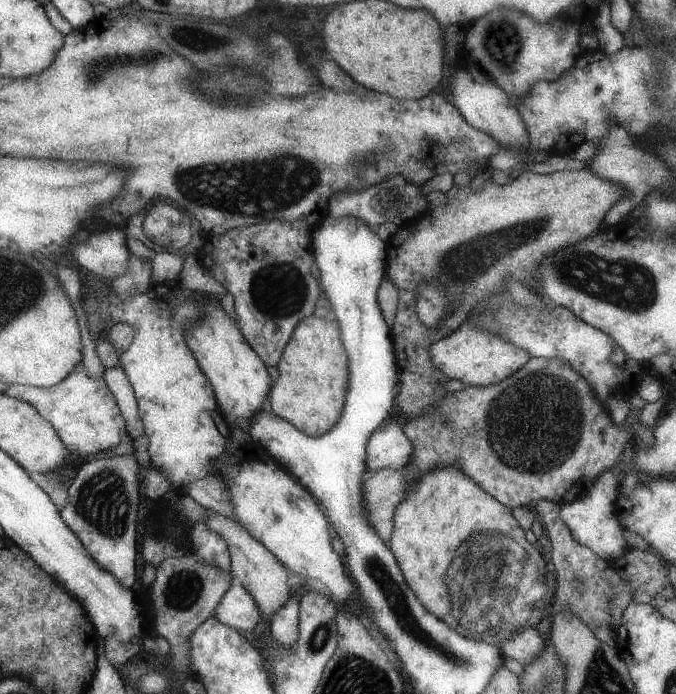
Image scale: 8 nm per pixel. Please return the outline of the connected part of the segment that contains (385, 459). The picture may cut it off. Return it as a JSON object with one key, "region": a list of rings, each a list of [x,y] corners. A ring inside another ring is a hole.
{"region":[[[391,417],[372,432],[367,444],[365,464],[369,472],[384,468],[401,468],[409,462],[412,444],[404,429],[397,422],[389,422]]]}

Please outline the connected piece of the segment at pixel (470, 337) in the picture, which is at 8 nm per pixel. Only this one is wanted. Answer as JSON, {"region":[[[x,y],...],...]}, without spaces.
{"region":[[[465,317],[461,324],[449,332],[445,338],[436,340],[428,348],[429,356],[435,365],[448,379],[455,378],[464,386],[489,386],[497,384],[516,372],[528,362],[529,352],[516,345],[509,344],[509,340],[503,340],[501,336],[493,336],[487,330],[475,328],[475,322]]]}

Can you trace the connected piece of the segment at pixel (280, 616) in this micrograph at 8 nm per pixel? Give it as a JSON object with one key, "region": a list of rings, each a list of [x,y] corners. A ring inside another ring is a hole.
{"region":[[[293,596],[287,598],[287,602],[275,610],[269,622],[272,637],[285,648],[295,648],[299,638],[300,604]]]}

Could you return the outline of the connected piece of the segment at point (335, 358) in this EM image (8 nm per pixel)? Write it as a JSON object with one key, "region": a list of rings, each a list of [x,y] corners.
{"region":[[[309,315],[301,318],[281,351],[276,364],[277,380],[267,396],[273,416],[287,420],[310,437],[318,437],[336,426],[348,394],[348,352],[335,320]]]}

